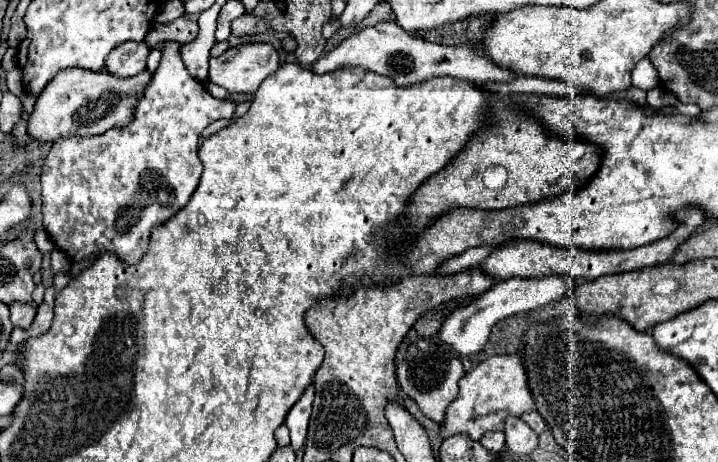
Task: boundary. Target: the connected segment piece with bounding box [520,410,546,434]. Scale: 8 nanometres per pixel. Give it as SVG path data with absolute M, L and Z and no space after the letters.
M532 410L528 412L528 414L522 414L520 418L524 420L524 422L526 422L526 424L528 424L528 426L530 426L530 428L536 432L536 434L542 434L542 432L546 430L544 418L542 418L542 416L536 410Z

